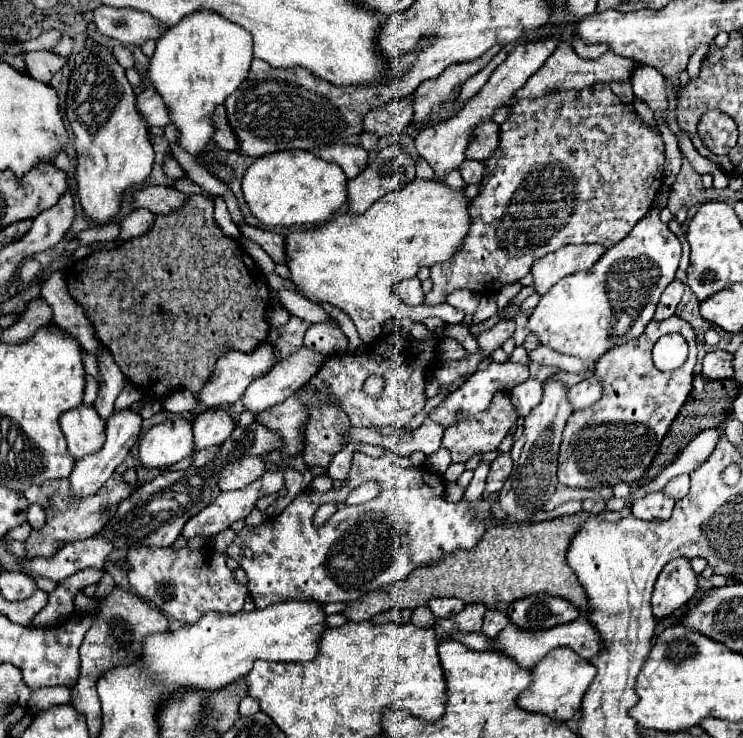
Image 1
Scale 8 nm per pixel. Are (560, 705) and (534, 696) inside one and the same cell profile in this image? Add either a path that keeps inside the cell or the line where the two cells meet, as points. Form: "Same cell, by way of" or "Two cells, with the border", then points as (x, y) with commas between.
Same cell, by way of (545, 703)

